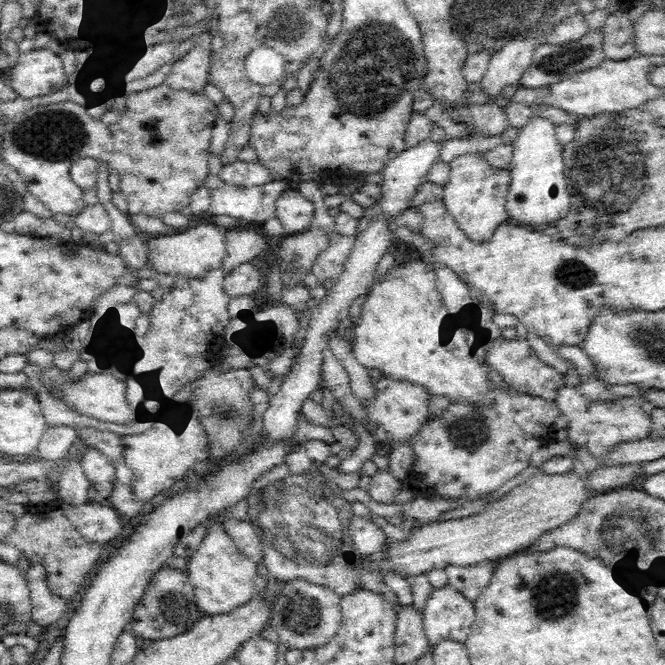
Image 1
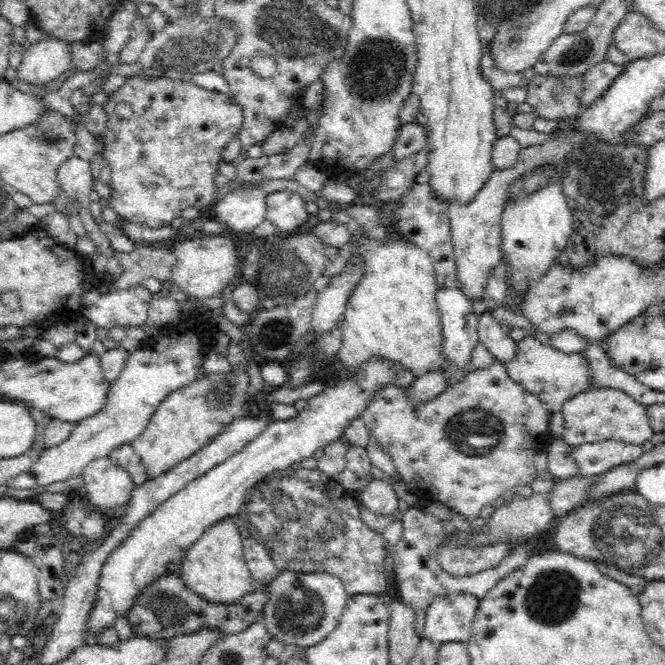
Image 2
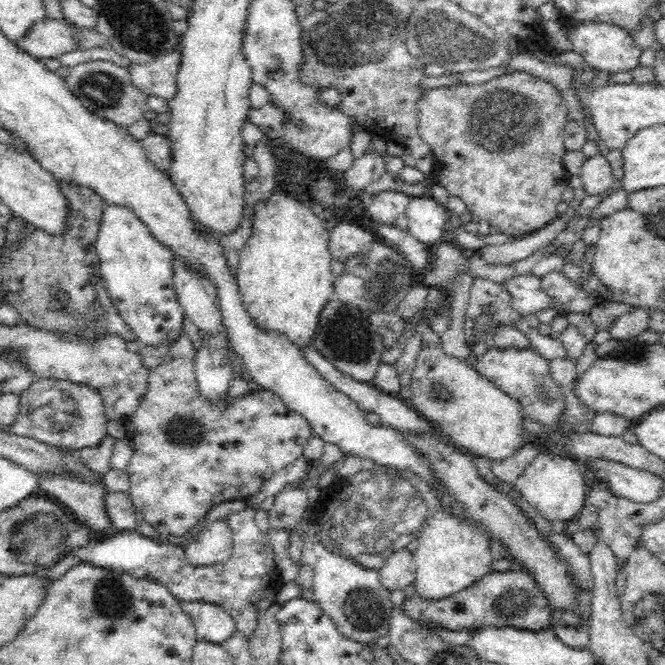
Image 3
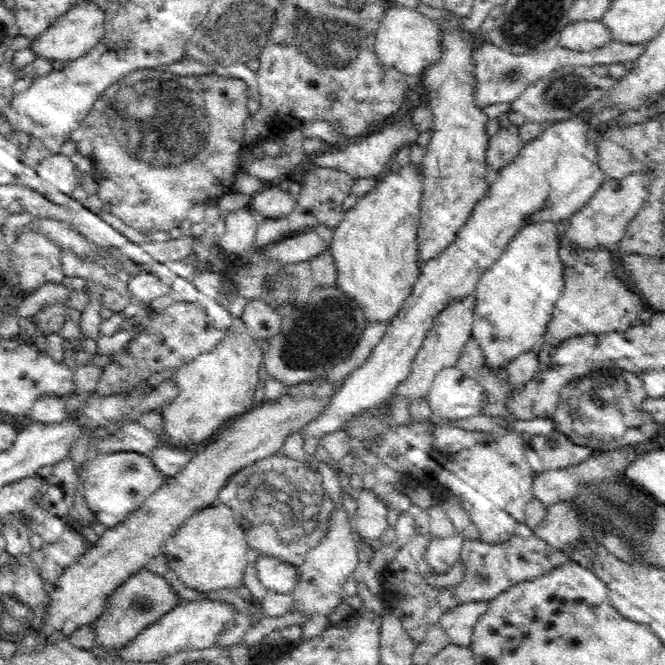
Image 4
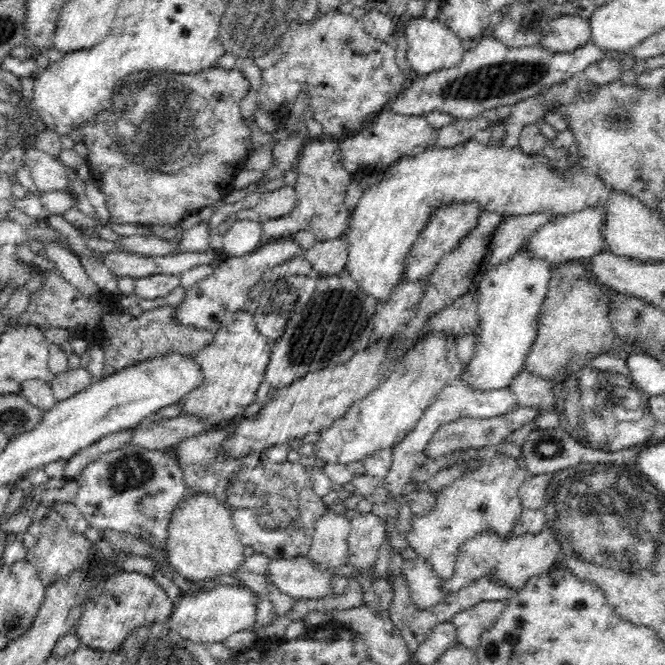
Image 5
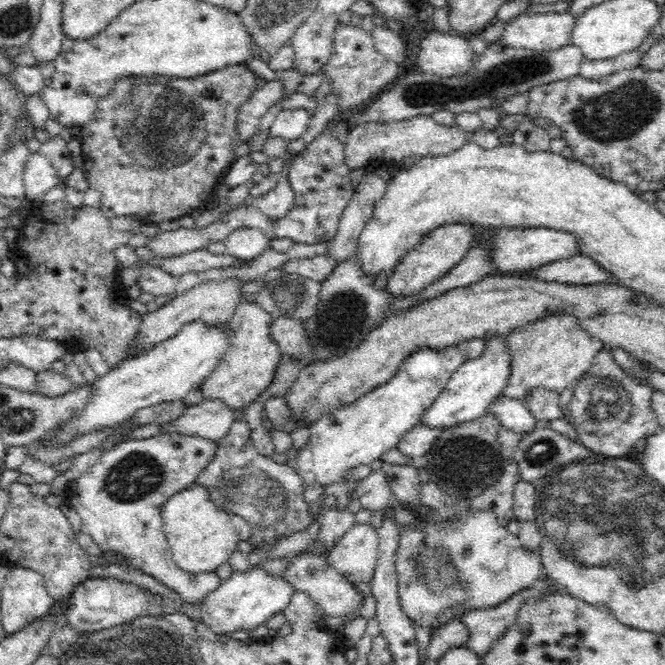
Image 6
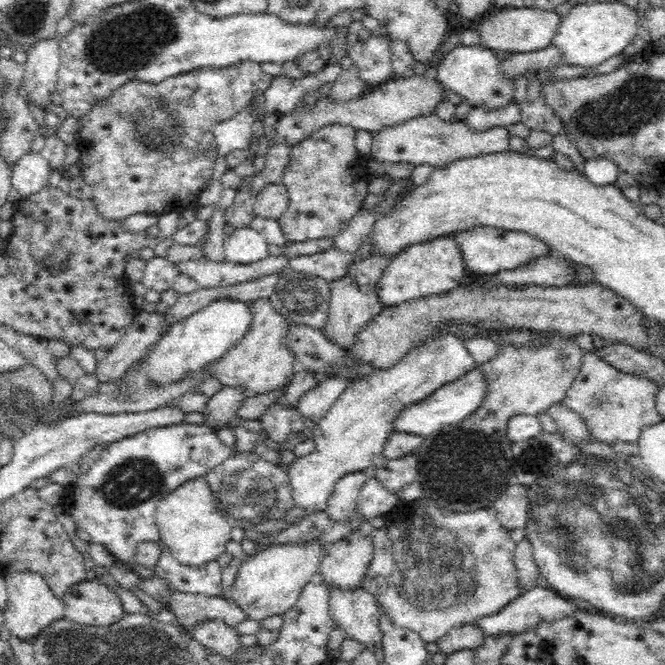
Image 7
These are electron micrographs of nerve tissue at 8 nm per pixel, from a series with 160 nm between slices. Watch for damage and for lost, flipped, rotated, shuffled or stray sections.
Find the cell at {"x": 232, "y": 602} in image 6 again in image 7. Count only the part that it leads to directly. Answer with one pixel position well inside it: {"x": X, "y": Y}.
{"x": 270, "y": 582}

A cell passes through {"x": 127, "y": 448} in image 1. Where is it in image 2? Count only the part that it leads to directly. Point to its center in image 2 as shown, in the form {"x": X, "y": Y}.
{"x": 188, "y": 420}

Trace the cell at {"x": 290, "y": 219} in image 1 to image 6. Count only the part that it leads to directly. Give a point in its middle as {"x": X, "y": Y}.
{"x": 276, "y": 205}

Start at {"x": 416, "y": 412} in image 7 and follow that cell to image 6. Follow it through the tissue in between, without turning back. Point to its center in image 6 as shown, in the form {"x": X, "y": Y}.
{"x": 473, "y": 389}

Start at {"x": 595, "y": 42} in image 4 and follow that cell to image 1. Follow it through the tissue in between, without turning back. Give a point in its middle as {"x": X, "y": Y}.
{"x": 656, "y": 33}

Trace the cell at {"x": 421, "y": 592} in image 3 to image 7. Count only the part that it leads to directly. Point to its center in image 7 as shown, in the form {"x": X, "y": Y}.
{"x": 187, "y": 519}

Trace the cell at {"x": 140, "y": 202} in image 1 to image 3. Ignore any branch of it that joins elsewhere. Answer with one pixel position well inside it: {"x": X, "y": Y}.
{"x": 498, "y": 146}

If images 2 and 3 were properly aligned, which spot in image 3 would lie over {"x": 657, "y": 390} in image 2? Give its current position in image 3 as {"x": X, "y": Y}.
{"x": 7, "y": 390}

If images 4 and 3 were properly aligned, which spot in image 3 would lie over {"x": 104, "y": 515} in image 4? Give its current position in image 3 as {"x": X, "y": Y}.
{"x": 560, "y": 515}

